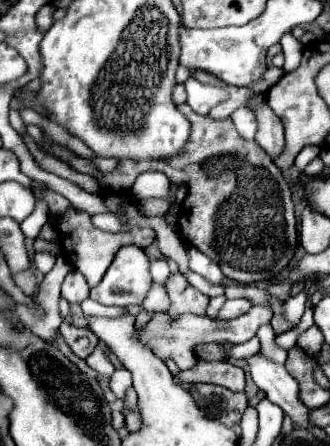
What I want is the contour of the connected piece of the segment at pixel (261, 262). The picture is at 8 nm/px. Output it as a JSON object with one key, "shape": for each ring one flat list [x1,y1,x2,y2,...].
{"shape":[[187,103,179,105,179,111,191,121,191,139,187,141,187,147,181,155,169,161,121,161,117,171,103,175,99,179,101,187,109,187,117,193,131,193,133,181,143,171,161,171,175,183,187,183,189,191,185,201,181,203,183,221,179,221,181,235,187,243,195,245,201,253,211,257,215,263,219,263,225,277,237,283,257,283,271,279,279,275,289,263,297,249,297,229,295,229,295,215,293,215,293,203,291,203,291,189,285,181,283,173,275,167,273,159,255,143,245,141,235,131,231,119,215,121,211,117,197,115]]}

